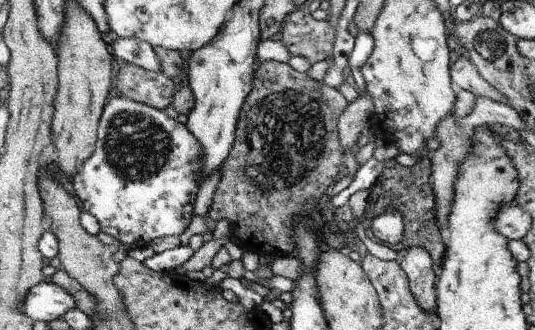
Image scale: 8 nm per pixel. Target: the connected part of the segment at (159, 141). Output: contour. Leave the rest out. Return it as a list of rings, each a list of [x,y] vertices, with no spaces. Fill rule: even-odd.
[[[115,94],[103,105],[91,156],[83,161],[71,178],[73,194],[79,198],[82,212],[91,214],[97,220],[99,230],[125,247],[147,246],[151,240],[163,236],[179,237],[190,224],[193,200],[199,186],[199,158],[199,142],[185,126],[168,118],[162,110]]]

